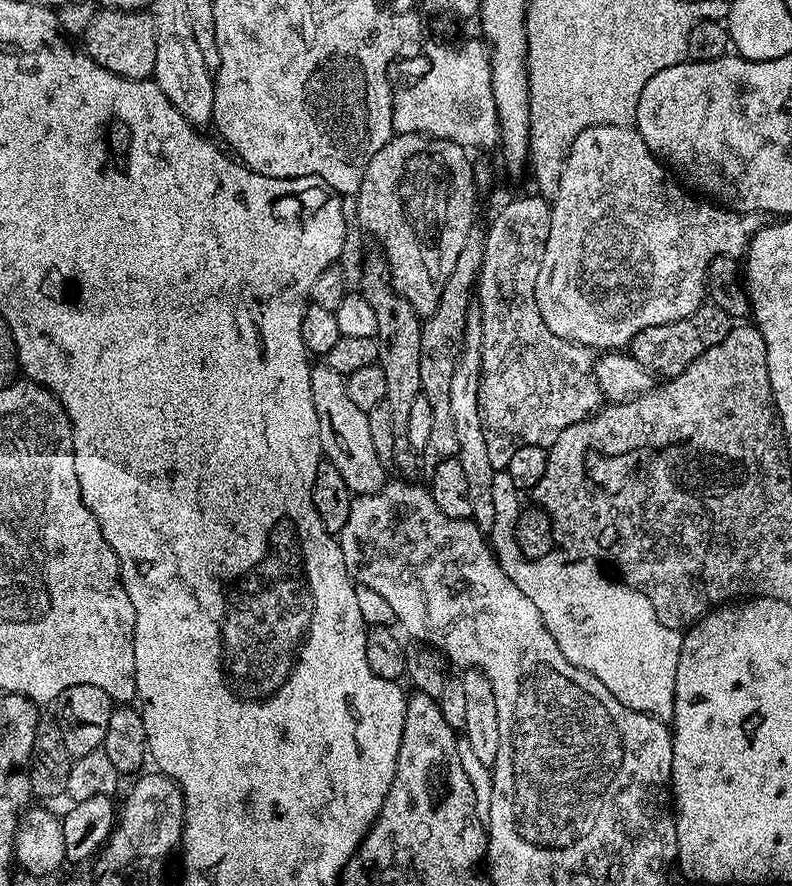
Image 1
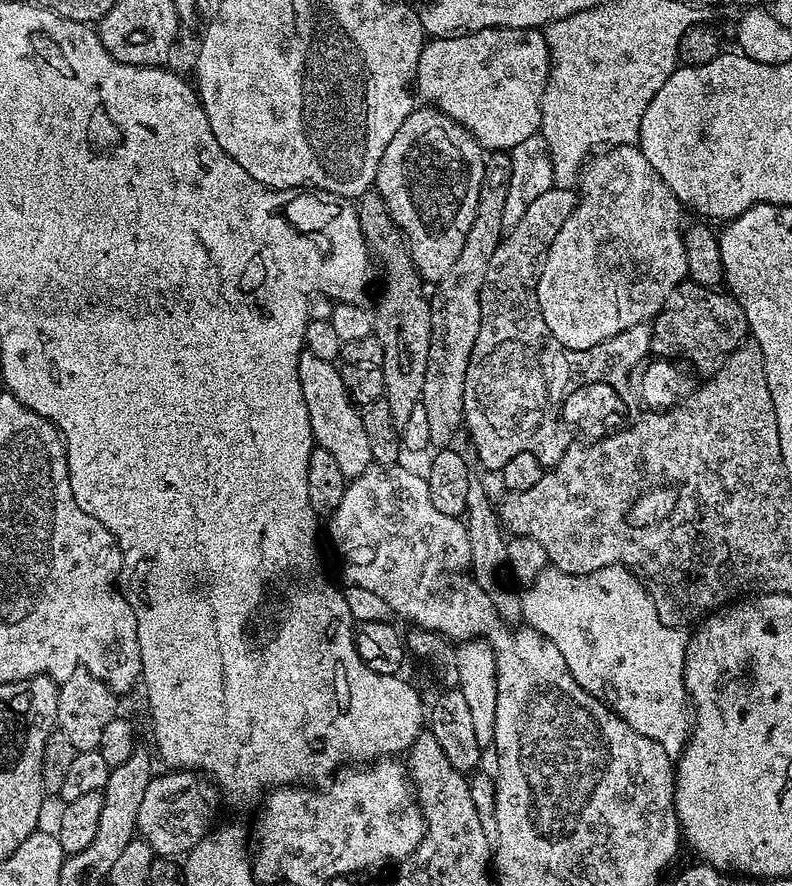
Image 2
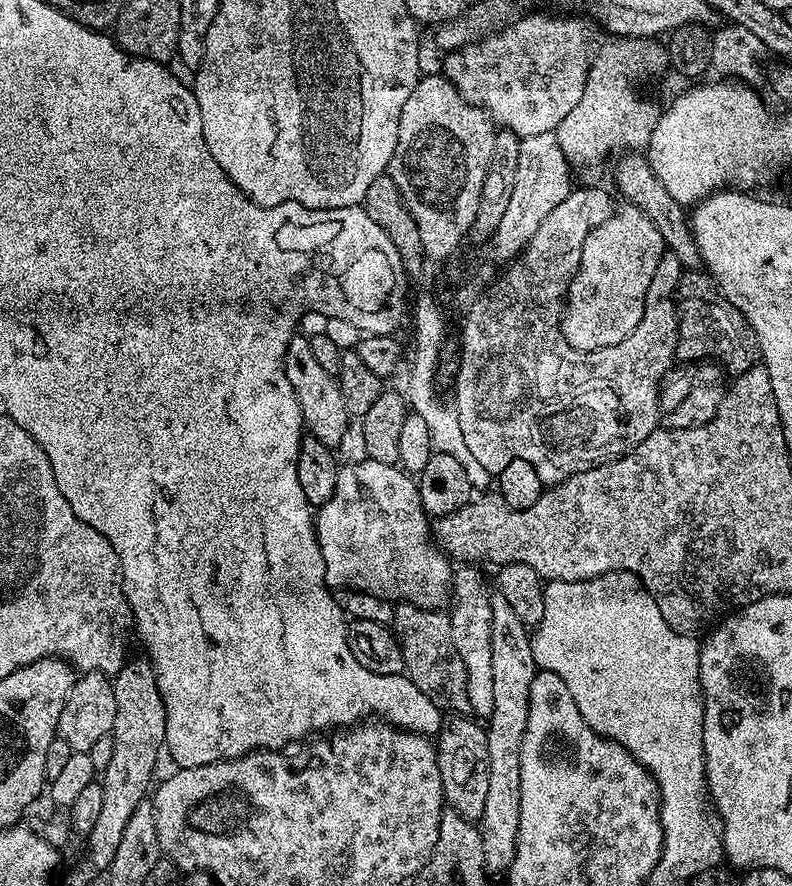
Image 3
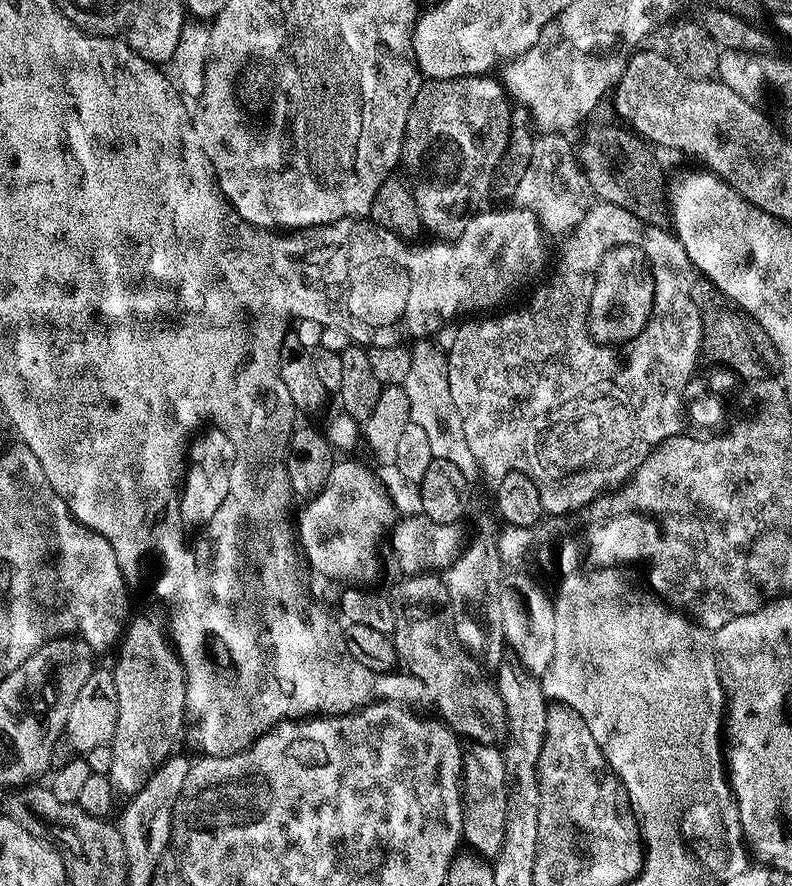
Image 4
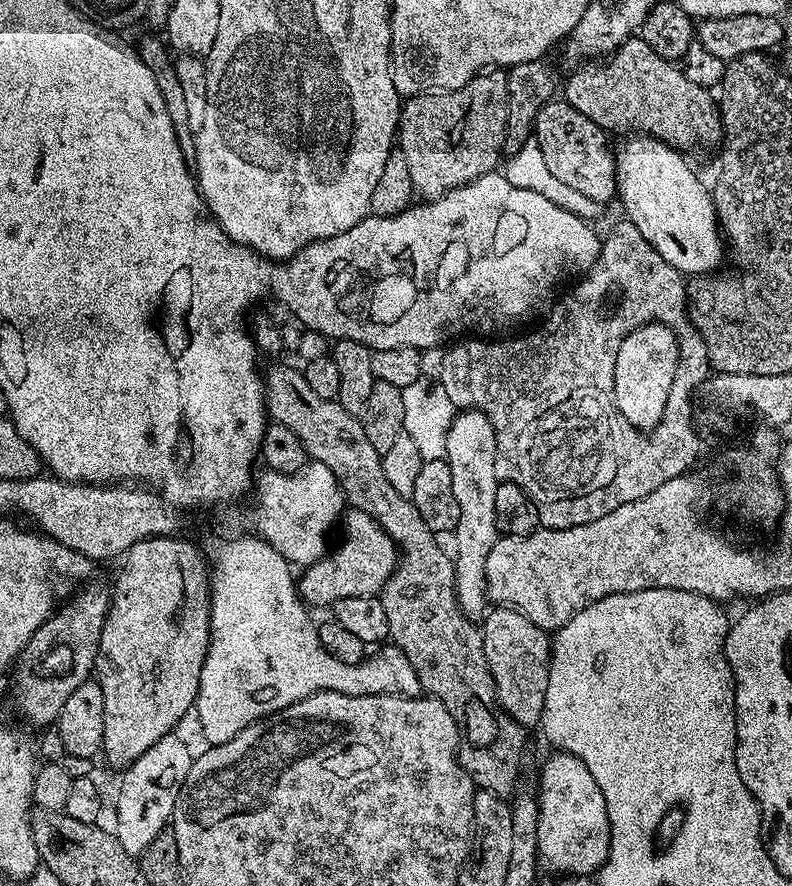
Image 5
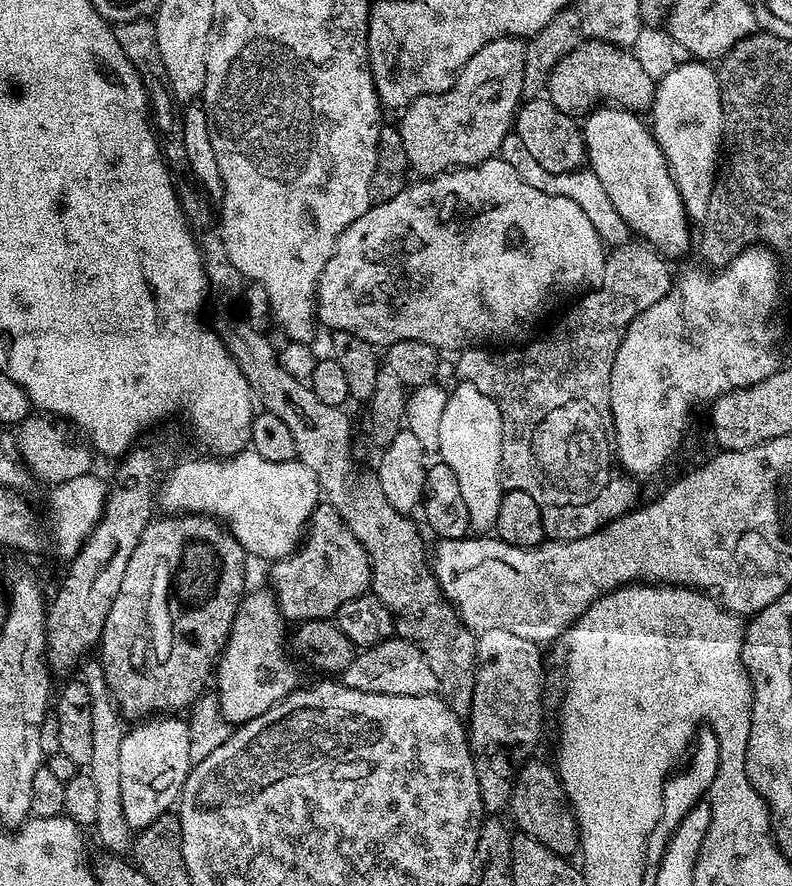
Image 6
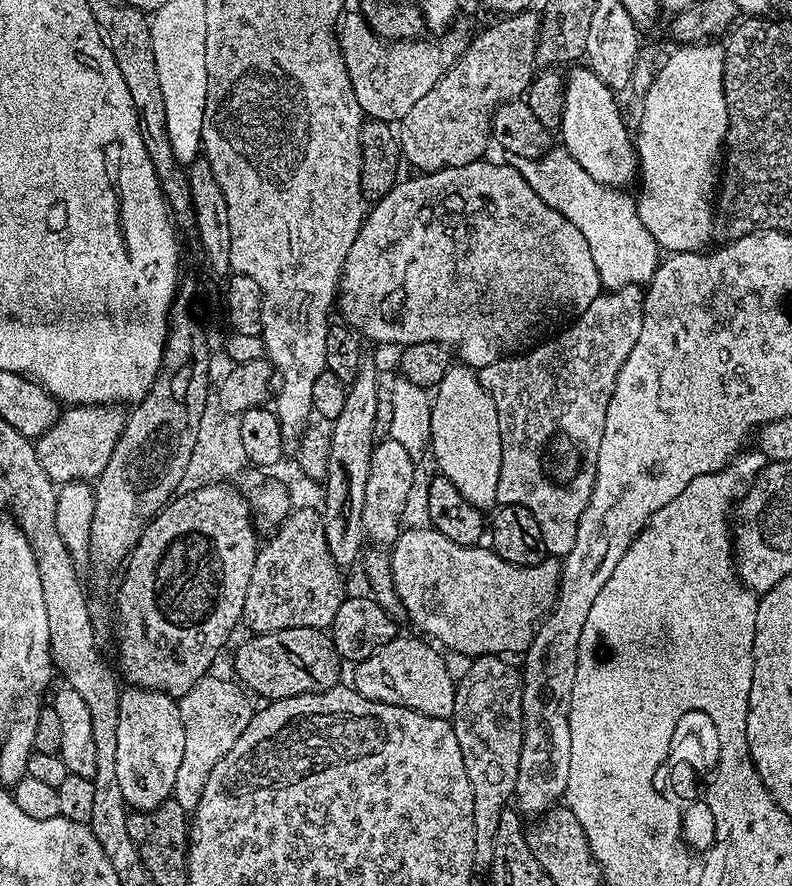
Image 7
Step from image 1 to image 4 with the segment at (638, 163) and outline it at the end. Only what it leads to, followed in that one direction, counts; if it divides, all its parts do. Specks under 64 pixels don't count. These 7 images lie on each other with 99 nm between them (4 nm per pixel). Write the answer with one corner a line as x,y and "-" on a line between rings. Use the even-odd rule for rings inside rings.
631,243
612,248
596,268
596,281
586,304
586,327
595,343
620,346
639,335
650,322
648,311
654,305
651,271
641,253

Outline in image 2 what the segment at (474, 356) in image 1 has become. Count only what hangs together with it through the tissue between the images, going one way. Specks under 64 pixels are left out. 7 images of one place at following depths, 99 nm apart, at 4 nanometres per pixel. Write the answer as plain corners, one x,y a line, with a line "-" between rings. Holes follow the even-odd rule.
479,478
470,482
470,490
466,494
466,523
468,526
468,537
470,538
470,562
472,563
472,577
486,590
496,607
496,612
501,620
505,622
516,622
521,619
520,596
512,593
504,585
506,577
507,544
505,533
502,531
500,516
494,500
487,496

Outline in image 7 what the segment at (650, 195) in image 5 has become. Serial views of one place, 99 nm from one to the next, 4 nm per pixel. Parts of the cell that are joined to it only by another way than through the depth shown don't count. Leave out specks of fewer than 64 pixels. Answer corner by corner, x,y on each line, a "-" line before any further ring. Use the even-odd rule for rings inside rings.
587,66
573,67
572,73
567,73
564,81
564,109
560,115
558,125
558,136
562,139
562,146
572,155
574,162
594,178
594,182
602,182
609,186
635,185
638,180
638,161
636,159
636,145
633,133
628,133
628,128
624,125
624,116
620,113
620,108
616,105
617,93
608,88
606,82
602,82
597,74

